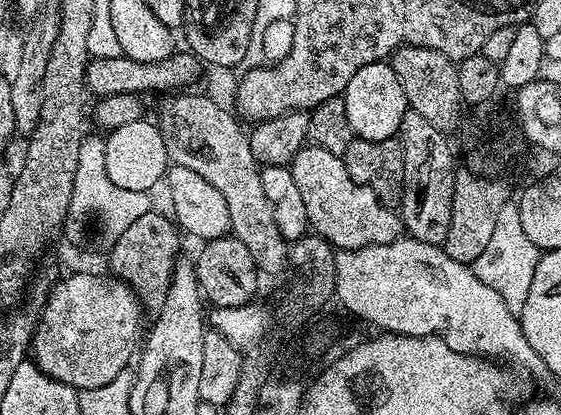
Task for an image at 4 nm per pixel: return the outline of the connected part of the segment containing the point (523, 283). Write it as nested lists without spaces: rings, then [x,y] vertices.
[[[508,202],[504,210],[500,210],[500,219],[496,222],[496,231],[492,233],[488,247],[481,252],[480,258],[474,260],[472,267],[476,278],[480,278],[484,286],[492,286],[492,290],[504,298],[504,306],[508,306],[508,310],[521,314],[524,302],[528,302],[528,289],[532,287],[539,255],[539,245],[534,244],[524,232],[517,203]]]

